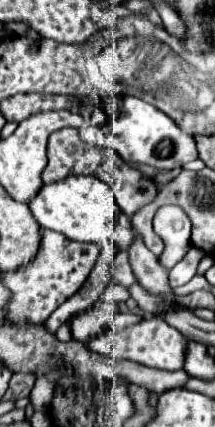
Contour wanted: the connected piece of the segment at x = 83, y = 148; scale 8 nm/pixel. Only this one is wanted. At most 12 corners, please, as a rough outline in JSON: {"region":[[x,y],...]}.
{"region":[[76,128],[48,138],[42,182],[92,174],[136,214],[158,194],[116,150],[84,144]]}

